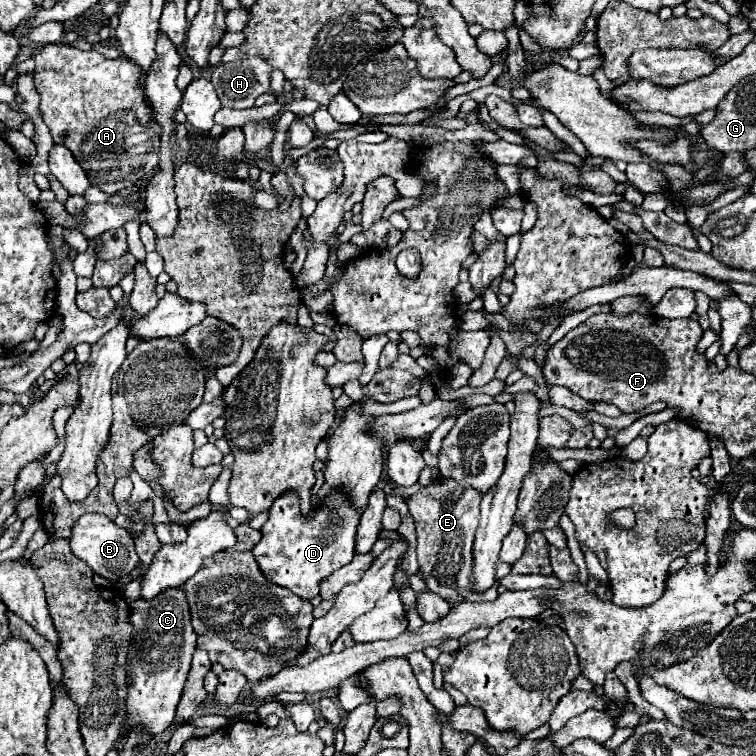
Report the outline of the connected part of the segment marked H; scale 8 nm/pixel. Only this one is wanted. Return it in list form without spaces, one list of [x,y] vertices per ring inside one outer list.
[[[254,56],[214,66],[210,80],[222,106],[242,110],[252,108],[256,98],[270,90],[270,72],[272,66]]]

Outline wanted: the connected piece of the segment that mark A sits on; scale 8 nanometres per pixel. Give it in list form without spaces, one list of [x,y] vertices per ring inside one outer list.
[[[46,44],[36,52],[34,60],[34,86],[40,94],[42,120],[50,128],[54,142],[66,146],[76,156],[92,186],[106,194],[116,194],[142,182],[158,168],[162,128],[154,120],[150,100],[142,88],[142,72],[134,62],[126,56],[112,60],[96,50],[80,51],[68,44]]]

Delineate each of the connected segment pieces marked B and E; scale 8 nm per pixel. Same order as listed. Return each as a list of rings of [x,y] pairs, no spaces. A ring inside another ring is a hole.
[[[82,514],[76,520],[76,524],[72,526],[70,548],[76,558],[84,560],[98,576],[110,580],[114,586],[118,584],[118,580],[122,576],[128,576],[138,562],[138,554],[134,550],[134,540],[132,540],[132,536],[128,536],[128,530],[118,528],[104,514]]]
[[[434,480],[406,500],[410,514],[416,520],[418,564],[426,578],[426,586],[436,594],[446,596],[444,600],[448,600],[450,606],[464,602],[458,596],[456,586],[468,588],[468,572],[472,572],[474,532],[480,520],[480,500],[480,492],[476,492],[470,484],[456,480]]]

